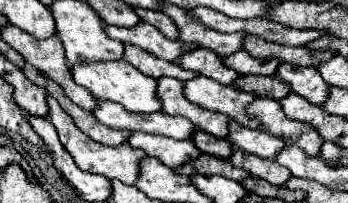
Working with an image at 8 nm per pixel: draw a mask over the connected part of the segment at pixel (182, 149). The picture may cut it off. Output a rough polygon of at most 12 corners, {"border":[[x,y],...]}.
{"border":[[134,132],[132,148],[142,148],[166,166],[182,166],[202,152],[192,140],[172,140]]}

